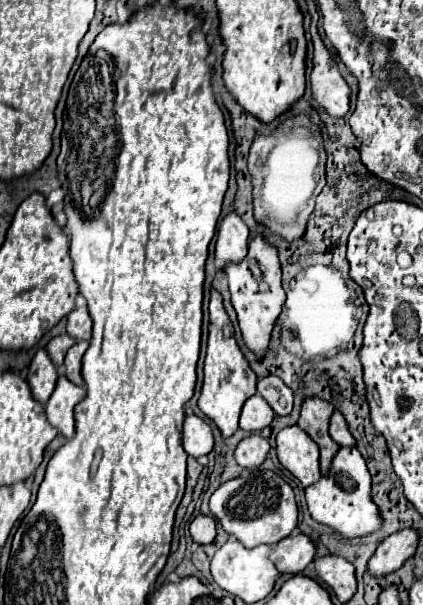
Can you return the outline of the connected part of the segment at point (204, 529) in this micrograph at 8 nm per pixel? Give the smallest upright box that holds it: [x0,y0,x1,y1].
[191,515,217,543]

